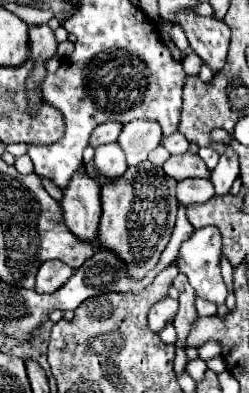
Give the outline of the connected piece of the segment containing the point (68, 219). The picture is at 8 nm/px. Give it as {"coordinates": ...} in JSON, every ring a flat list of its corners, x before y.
{"coordinates":[[85,166,77,172,77,176,73,176,69,188,65,188,61,208,65,224,75,236,83,240,91,240,95,236,101,216,99,184,85,176]]}

